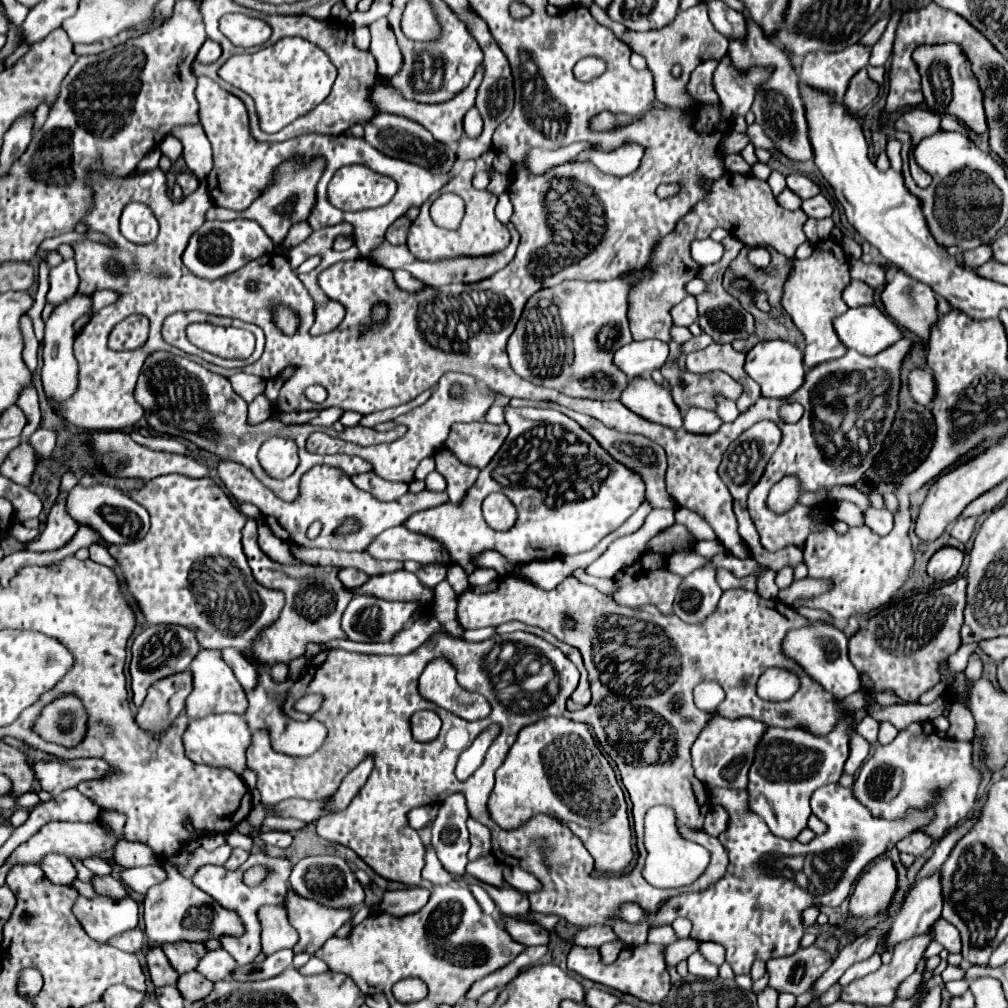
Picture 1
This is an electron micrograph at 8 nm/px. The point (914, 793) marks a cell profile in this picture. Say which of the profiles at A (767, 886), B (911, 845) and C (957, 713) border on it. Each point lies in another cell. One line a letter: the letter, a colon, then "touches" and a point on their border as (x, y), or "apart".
A: touches (888, 819)
B: touches (926, 834)
C: touches (959, 740)

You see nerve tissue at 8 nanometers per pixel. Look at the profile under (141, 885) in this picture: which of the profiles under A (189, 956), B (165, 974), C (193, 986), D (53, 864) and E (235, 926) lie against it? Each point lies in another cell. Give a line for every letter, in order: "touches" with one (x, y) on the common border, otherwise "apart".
A: apart
B: apart
C: apart
D: apart
E: touches (162, 881)

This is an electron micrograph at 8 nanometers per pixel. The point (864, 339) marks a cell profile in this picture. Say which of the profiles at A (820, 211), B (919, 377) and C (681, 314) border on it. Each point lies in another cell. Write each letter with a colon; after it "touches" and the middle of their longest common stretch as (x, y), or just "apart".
A: apart
B: apart
C: apart

